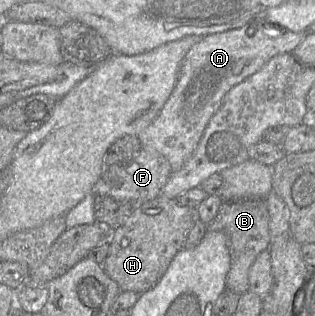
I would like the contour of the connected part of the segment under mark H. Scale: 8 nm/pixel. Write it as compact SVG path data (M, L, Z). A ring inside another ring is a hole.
M160 195L137 204L129 217L108 235L109 253L102 264L104 270L118 284L121 291L132 291L137 294L148 291L158 283L176 253L183 248L195 221L195 209L182 206L175 199Z

